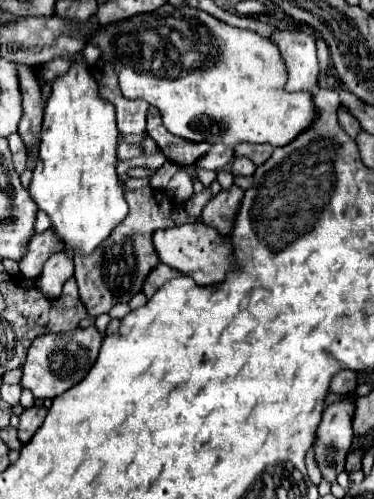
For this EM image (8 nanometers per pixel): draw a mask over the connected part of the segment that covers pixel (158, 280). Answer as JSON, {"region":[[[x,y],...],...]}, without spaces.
{"region":[[[159,264],[159,266],[149,274],[149,278],[147,278],[145,286],[143,286],[143,294],[145,294],[147,298],[151,298],[165,282],[169,282],[169,280],[173,280],[173,278],[177,278],[177,276],[181,276],[179,270],[173,270],[171,266],[165,266],[165,264]]]}

